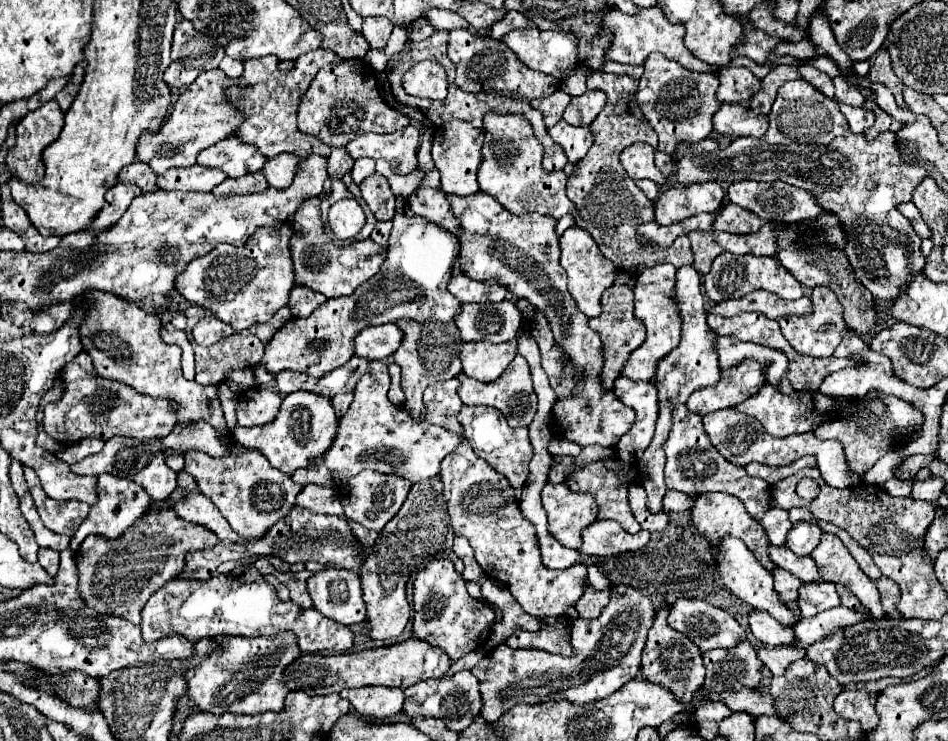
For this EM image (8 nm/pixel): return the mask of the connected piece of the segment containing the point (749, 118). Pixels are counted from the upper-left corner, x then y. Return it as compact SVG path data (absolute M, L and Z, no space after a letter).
M721 104L721 108L713 116L713 128L715 132L731 138L761 138L767 130L767 116L755 116L749 108L739 104Z

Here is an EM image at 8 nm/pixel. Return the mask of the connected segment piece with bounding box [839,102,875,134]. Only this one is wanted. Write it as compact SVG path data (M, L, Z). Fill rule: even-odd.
M839 102L839 108L843 112L843 116L847 118L849 126L851 126L851 132L859 134L859 132L865 132L867 128L873 126L873 112L865 110L865 108L853 108L853 106L847 106L843 102Z

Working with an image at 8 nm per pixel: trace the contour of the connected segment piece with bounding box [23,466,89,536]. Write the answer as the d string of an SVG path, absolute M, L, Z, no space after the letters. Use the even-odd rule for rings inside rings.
M23 466L23 472L25 472L29 492L31 492L33 500L35 500L35 506L37 506L37 512L39 512L43 524L53 532L73 536L77 532L79 524L83 522L83 516L87 516L89 506L85 502L81 502L81 500L57 502L57 500L49 498L43 492L37 474L31 468L25 468L25 466Z

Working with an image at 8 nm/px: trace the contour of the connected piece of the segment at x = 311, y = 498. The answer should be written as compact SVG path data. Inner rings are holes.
M307 484L299 492L299 496L295 498L295 504L299 504L301 508L311 510L315 514L343 516L343 506L341 506L341 500L339 500L339 492L333 490L333 488Z

